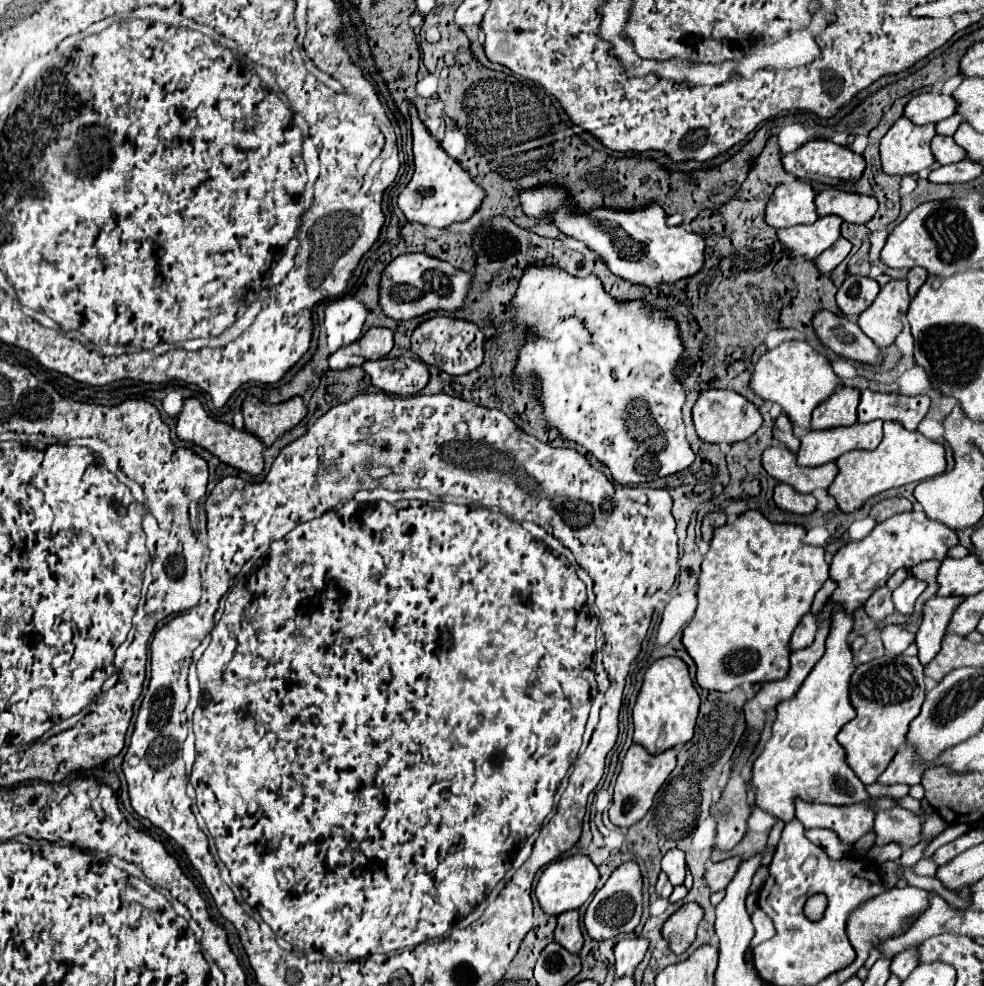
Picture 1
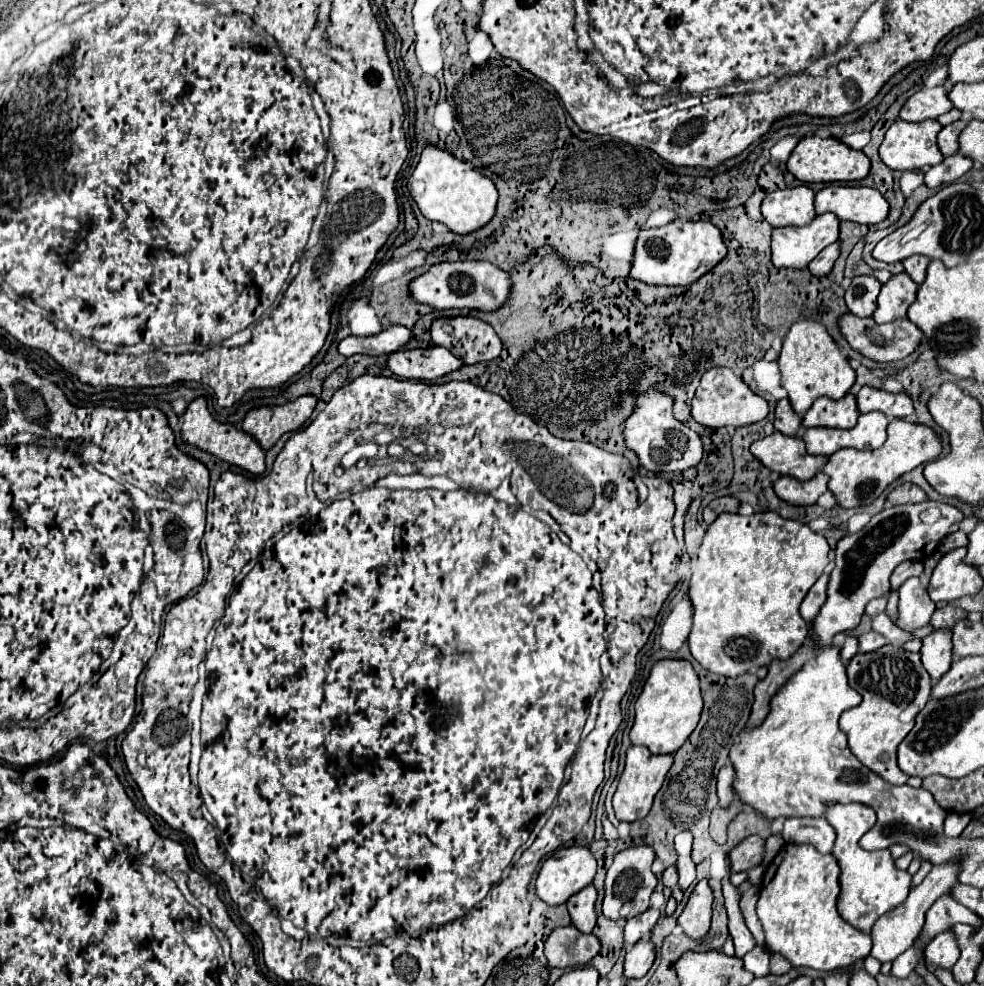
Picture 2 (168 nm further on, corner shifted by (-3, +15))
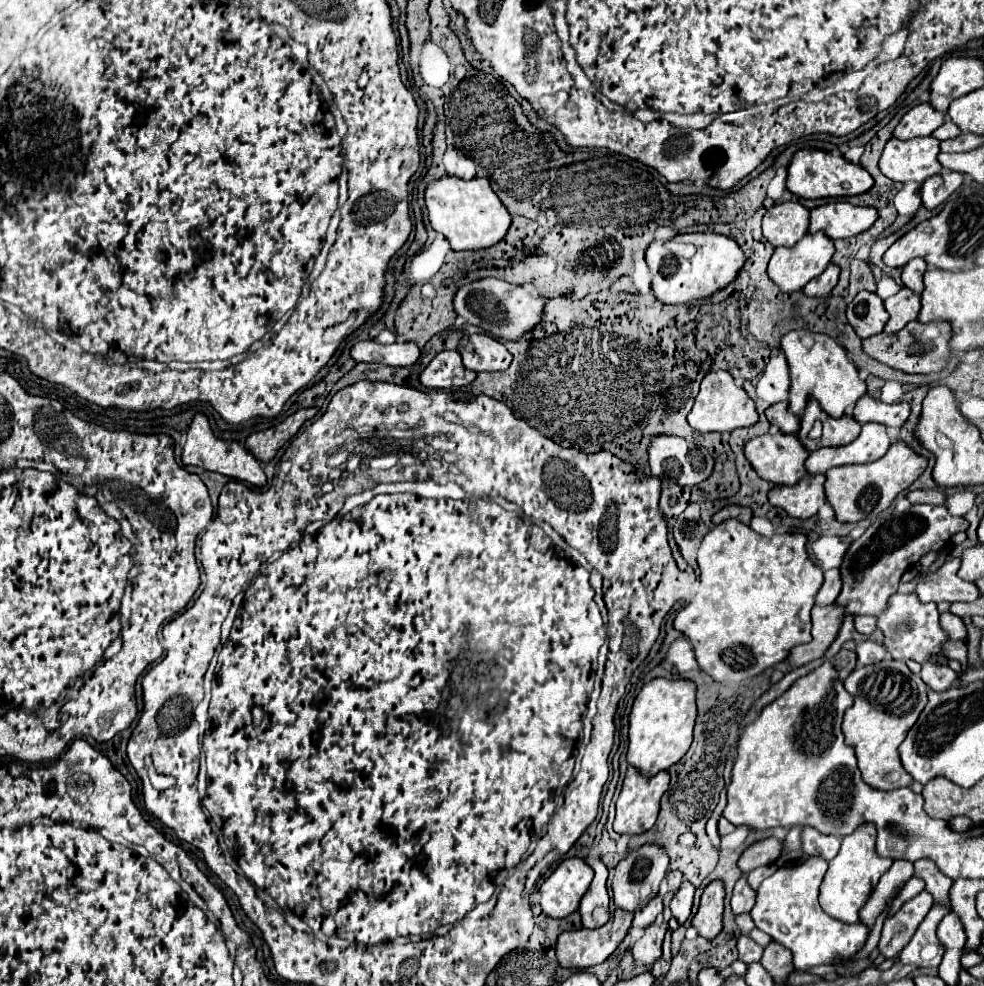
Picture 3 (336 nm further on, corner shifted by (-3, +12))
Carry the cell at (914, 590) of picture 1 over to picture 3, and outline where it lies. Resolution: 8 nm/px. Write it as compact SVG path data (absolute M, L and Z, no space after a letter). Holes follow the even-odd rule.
M894 594L888 600L888 608L878 614L878 628L884 634L884 646L894 660L914 660L918 664L936 662L942 652L942 644L948 640L948 634L940 626L940 614L936 604L920 604L916 594Z

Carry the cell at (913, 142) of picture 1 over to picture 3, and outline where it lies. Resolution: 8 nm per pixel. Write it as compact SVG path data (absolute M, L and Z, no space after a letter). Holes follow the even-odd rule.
M934 136L928 138L920 138L920 140L908 140L908 142L900 142L896 138L890 138L882 156L880 156L880 172L884 176L888 176L894 182L924 182L936 174L942 172L940 162L938 162L938 154L940 154L940 142Z

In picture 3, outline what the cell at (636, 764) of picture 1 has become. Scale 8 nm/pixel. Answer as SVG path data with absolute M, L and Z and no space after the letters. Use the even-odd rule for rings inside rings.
M628 766L622 792L616 800L614 830L618 834L642 834L650 830L660 812L660 798L668 790L668 782L668 772L648 778Z

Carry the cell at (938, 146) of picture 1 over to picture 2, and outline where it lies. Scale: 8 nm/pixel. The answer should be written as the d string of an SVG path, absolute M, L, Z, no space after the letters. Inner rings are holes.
M960 119L960 121L956 121L956 123L950 123L950 125L942 127L942 131L938 133L938 147L940 147L940 151L942 151L944 157L958 153L958 149L960 149L960 145L958 145L958 135L960 135L960 131L966 127L966 123L968 123L966 119Z

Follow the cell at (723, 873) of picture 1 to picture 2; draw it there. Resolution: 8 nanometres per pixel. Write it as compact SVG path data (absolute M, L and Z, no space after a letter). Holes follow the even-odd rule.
M750 835L744 841L740 841L730 853L730 871L738 873L738 871L748 871L750 867L756 867L764 857L764 839Z

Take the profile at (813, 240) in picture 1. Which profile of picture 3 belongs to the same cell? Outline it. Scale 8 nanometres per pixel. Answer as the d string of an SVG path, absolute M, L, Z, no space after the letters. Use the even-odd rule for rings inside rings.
M806 234L796 246L780 246L774 250L768 264L768 276L782 292L798 292L826 270L832 252L834 242L828 240L828 236Z

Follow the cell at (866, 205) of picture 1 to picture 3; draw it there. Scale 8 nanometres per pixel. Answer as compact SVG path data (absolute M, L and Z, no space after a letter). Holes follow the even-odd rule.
M830 202L810 212L810 234L824 232L830 240L850 238L868 230L876 222L874 208L852 206L848 202Z

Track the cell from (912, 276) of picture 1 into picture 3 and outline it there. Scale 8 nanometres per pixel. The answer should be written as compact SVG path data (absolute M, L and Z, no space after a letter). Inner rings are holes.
M922 258L910 260L910 262L904 266L904 270L902 270L902 284L904 284L906 288L910 288L912 292L922 294L922 290L924 290L922 276L924 276L926 270L928 270L928 264L926 264Z

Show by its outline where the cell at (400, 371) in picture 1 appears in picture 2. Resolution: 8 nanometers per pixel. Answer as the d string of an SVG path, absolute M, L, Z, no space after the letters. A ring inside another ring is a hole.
M444 347L428 349L400 349L388 355L388 369L402 379L434 381L464 363Z

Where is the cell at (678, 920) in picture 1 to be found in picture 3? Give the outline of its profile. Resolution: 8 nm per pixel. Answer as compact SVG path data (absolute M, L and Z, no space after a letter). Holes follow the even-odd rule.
M714 880L706 886L698 914L692 918L692 926L704 938L716 938L722 930L724 914L724 882Z

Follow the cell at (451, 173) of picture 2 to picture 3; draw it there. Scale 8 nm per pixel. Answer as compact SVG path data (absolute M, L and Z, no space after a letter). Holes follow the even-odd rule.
M444 176L428 186L426 190L426 206L430 212L430 224L436 232L440 232L452 246L452 250L484 250L500 240L504 240L512 218L500 198L490 188L486 178L460 180L454 176Z

